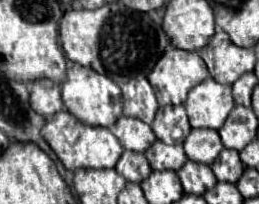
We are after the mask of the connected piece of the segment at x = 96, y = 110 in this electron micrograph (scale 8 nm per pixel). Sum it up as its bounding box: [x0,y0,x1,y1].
[61,64,125,132]

